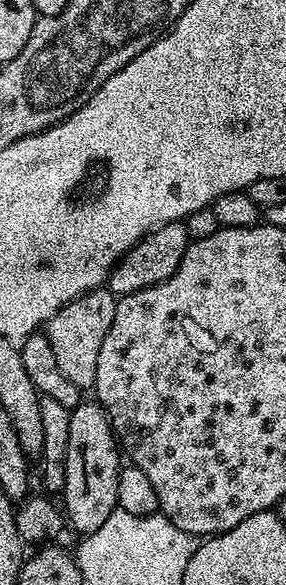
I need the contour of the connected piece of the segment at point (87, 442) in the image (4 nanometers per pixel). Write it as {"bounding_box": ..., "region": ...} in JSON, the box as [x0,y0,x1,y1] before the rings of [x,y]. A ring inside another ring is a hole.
{"bounding_box":[63,399,123,535],"region":[[[89,399],[70,412],[71,431],[67,434],[67,475],[63,494],[63,513],[68,524],[80,535],[99,531],[117,508],[117,474],[123,468],[119,442],[109,424],[109,415]]]}

